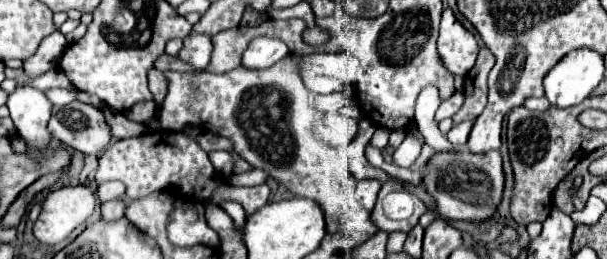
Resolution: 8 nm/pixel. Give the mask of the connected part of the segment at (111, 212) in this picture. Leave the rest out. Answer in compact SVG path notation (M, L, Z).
M113 201L113 203L105 203L101 205L101 219L103 221L119 221L123 217L123 211L125 211L125 205L121 201Z

